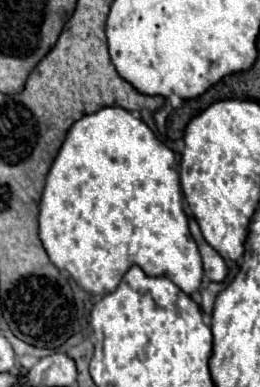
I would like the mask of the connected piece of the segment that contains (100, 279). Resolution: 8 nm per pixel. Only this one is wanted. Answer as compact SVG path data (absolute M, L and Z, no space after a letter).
M103 107L97 113L91 115L83 115L67 133L59 155L53 161L53 167L47 175L47 183L43 189L43 197L41 197L41 205L39 205L39 237L43 241L43 247L51 259L51 263L57 269L65 269L79 287L83 287L87 293L93 295L107 295L113 289L117 289L117 285L121 283L123 275L129 271L131 265L139 265L145 275L163 275L169 277L183 293L193 295L203 279L203 263L201 263L201 255L197 249L197 243L193 241L191 233L189 233L189 221L187 215L183 211L183 195L181 195L181 185L179 185L179 171L177 171L177 163L175 163L175 153L163 145L155 133L135 115L131 115L127 109L121 107Z

